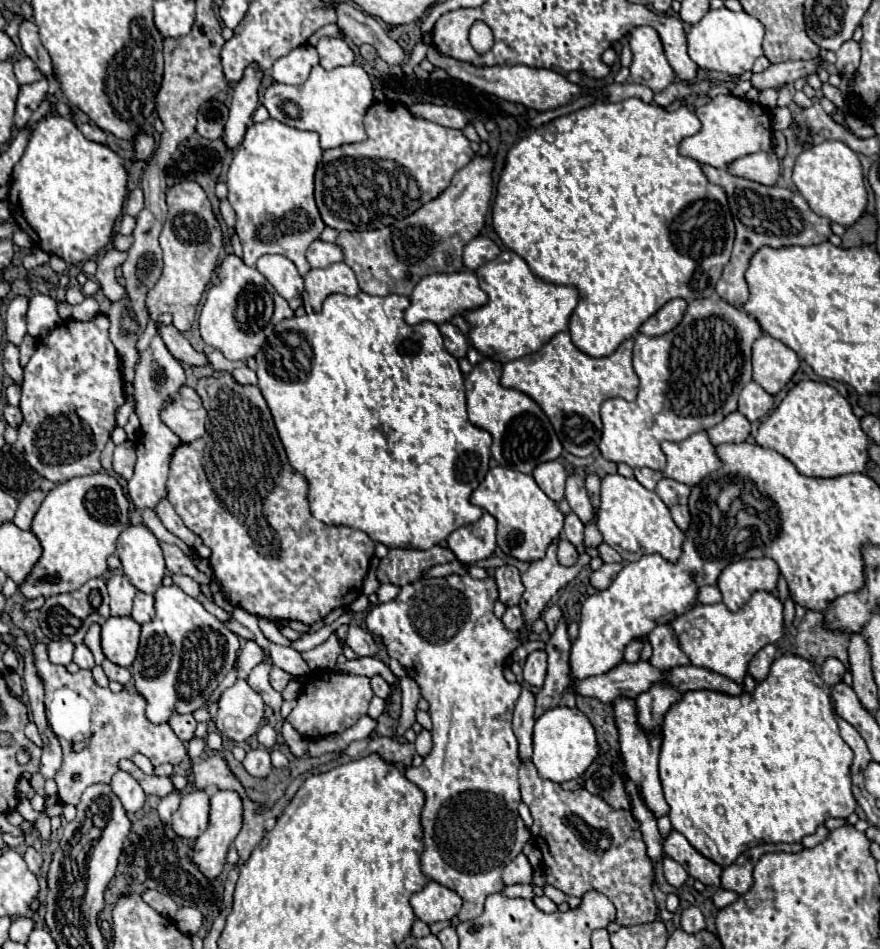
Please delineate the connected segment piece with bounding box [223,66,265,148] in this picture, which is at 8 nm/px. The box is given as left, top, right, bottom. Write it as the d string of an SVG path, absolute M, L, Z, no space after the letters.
M245 66L245 74L243 78L235 84L235 92L233 92L233 104L229 110L229 120L225 124L225 144L229 148L237 148L245 136L245 128L247 122L251 120L251 114L257 108L257 92L261 86L265 74L261 74L261 70L257 70L257 66Z

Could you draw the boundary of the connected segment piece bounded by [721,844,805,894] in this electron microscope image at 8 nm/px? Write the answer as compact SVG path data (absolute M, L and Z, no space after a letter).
M759 844L743 852L731 866L727 866L721 874L721 888L733 890L737 894L745 894L753 886L753 868L759 858L767 852L801 852L803 844Z

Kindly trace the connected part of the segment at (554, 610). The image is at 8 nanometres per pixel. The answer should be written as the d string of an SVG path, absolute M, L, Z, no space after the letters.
M551 606L551 608L547 608L547 610L543 612L543 616L541 616L541 618L545 620L547 630L549 630L549 632L553 632L553 630L555 630L557 620L561 618L561 608L559 608L559 606Z

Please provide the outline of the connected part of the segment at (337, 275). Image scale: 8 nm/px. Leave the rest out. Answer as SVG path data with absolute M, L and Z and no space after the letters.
M337 262L329 268L311 268L303 280L309 304L315 312L321 312L321 304L329 294L339 292L345 296L355 296L359 292L355 272L345 262Z

